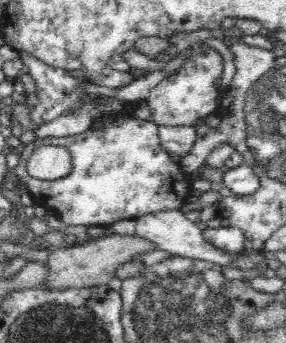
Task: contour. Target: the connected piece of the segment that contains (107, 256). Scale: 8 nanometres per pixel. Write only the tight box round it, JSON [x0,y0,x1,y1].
[43,233,155,290]

